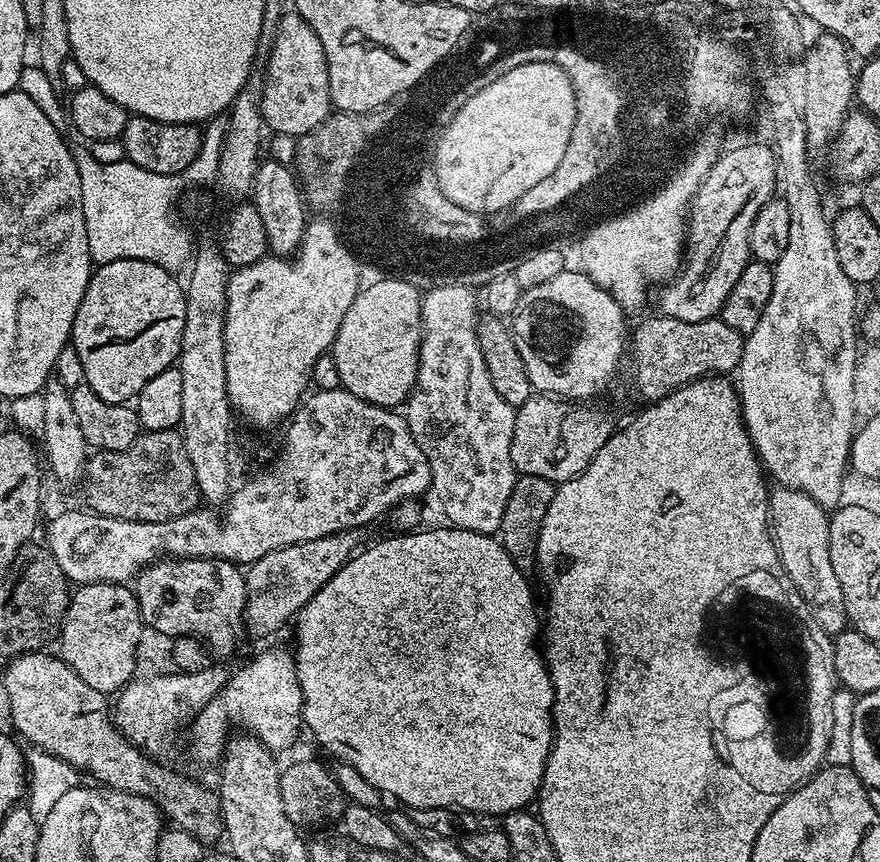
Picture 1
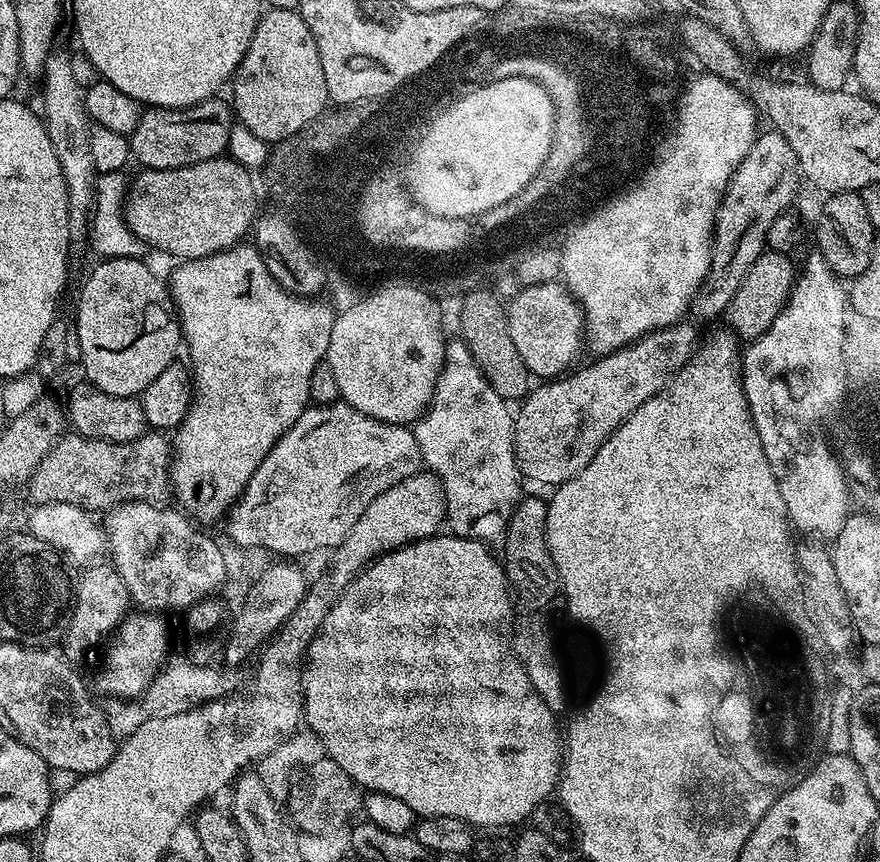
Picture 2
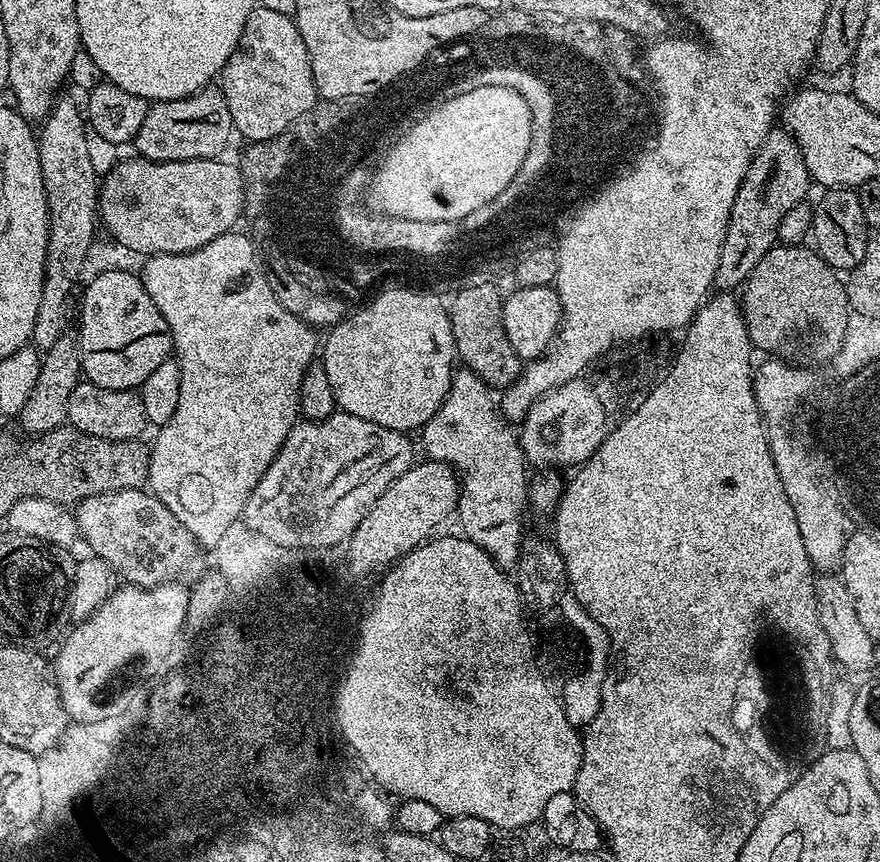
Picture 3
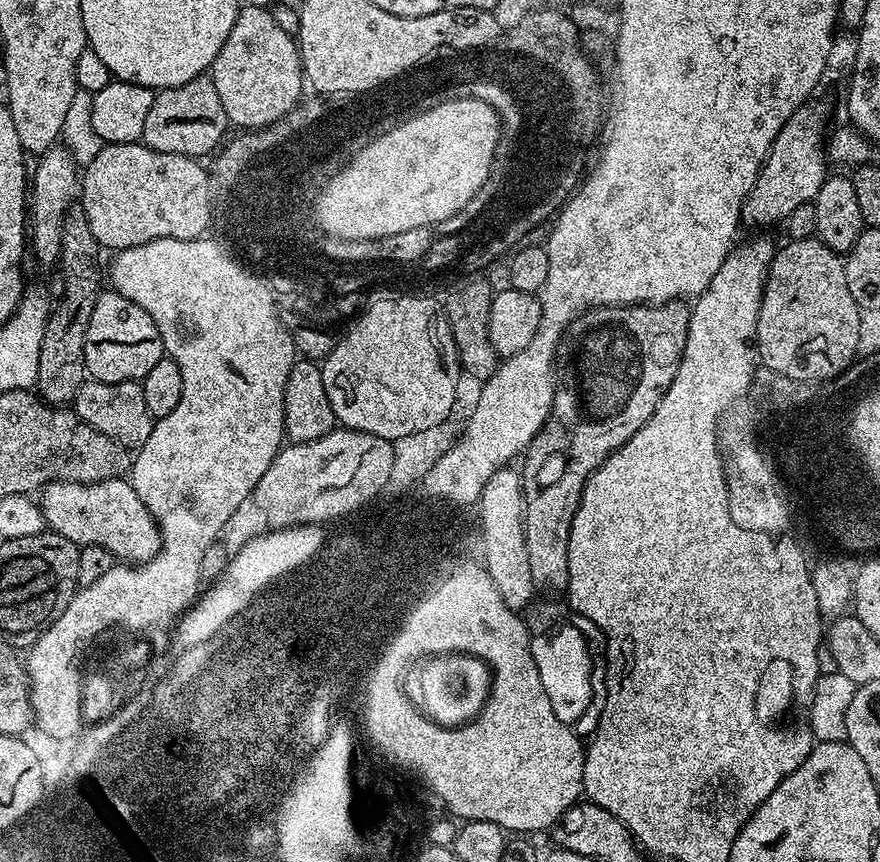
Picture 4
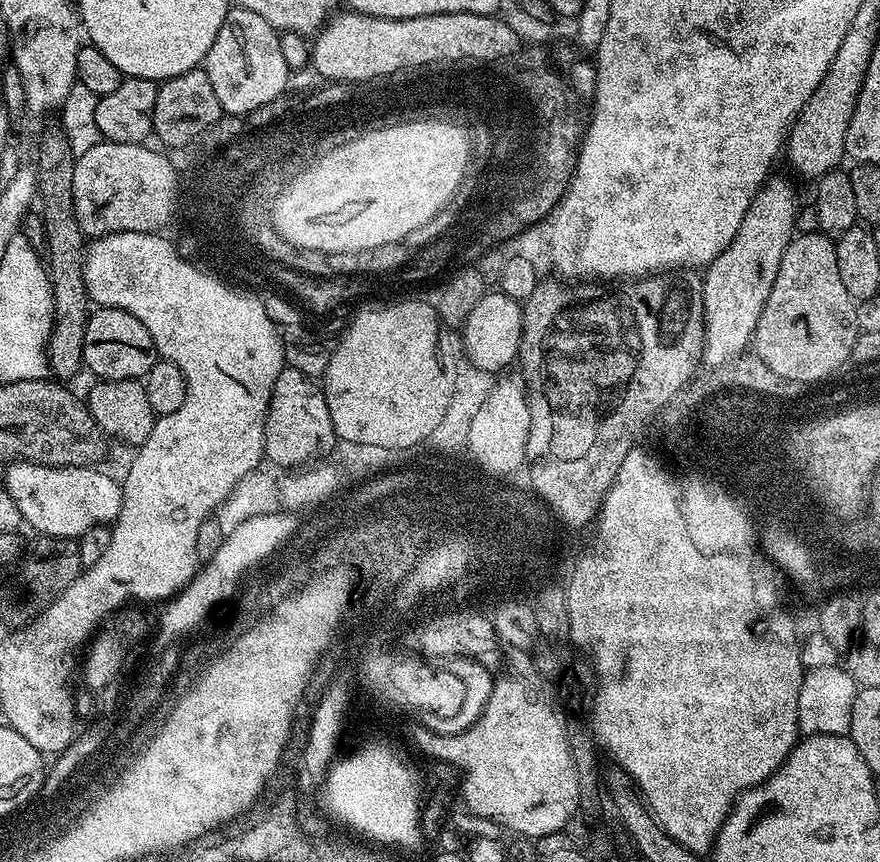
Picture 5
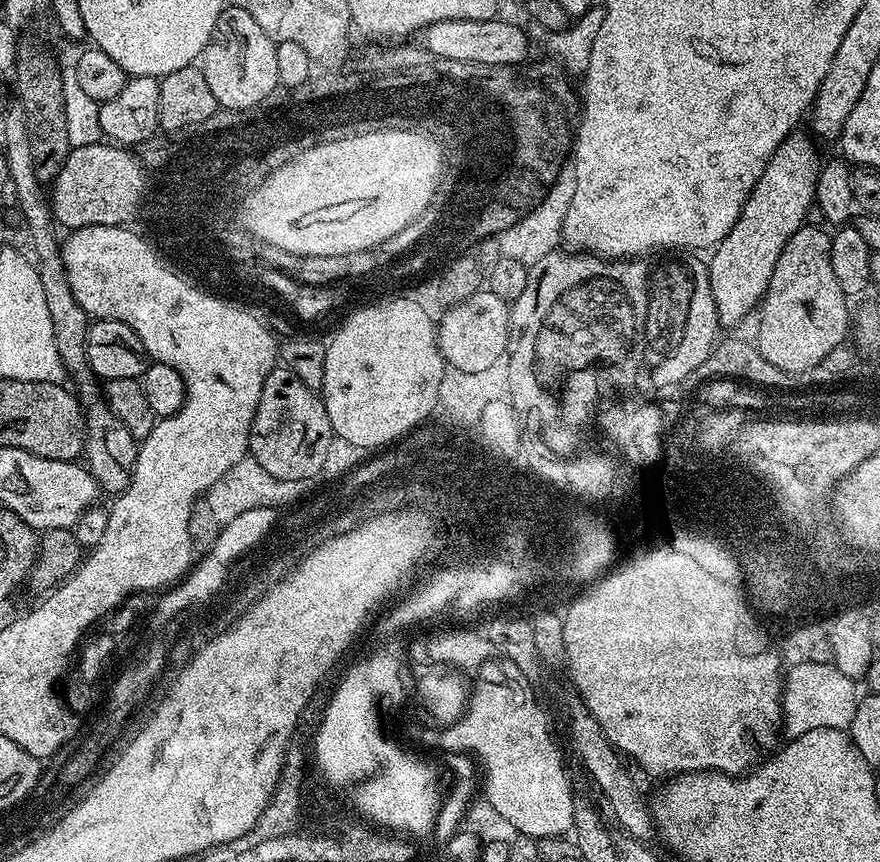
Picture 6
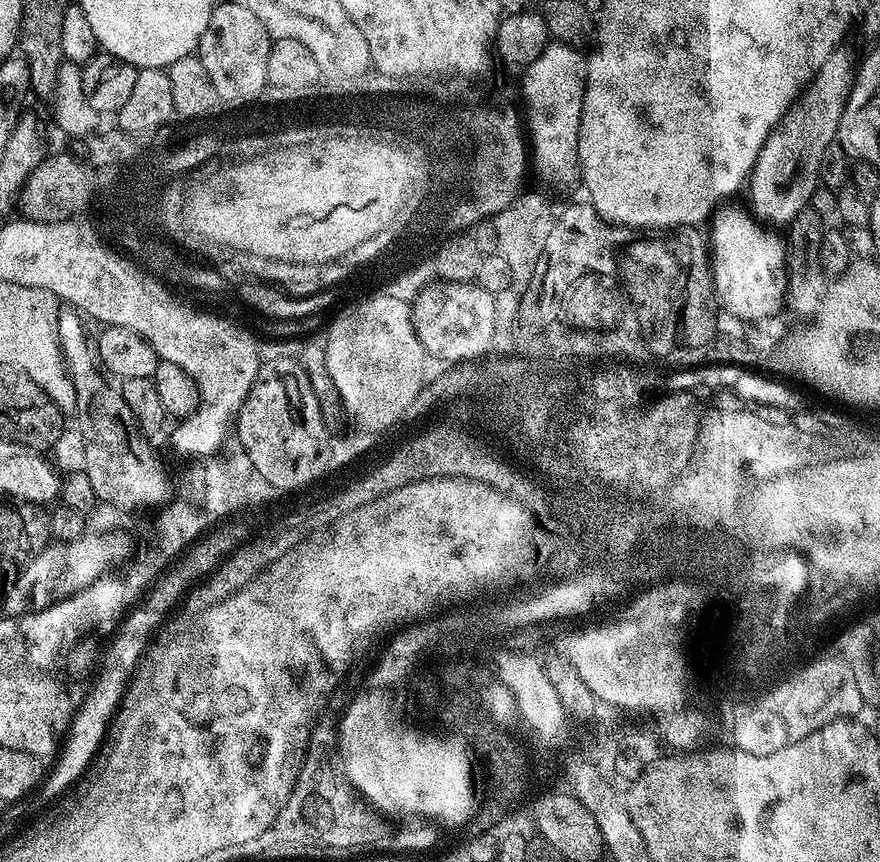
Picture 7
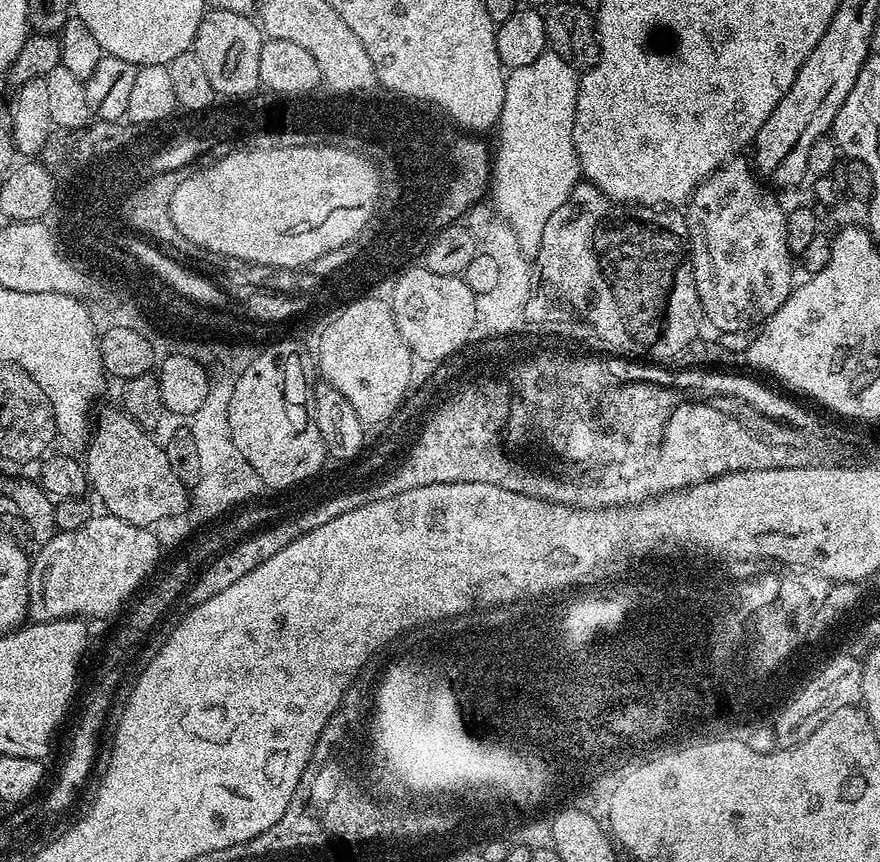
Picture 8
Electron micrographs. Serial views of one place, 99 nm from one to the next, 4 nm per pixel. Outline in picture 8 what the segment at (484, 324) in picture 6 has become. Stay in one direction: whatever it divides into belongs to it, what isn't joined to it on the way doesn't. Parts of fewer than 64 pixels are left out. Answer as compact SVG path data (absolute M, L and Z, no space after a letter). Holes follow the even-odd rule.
M418 266L416 271L409 272L400 282L399 291L396 292L396 315L400 320L400 332L411 350L413 357L438 357L452 351L468 336L468 330L475 323L476 293L466 286L463 275L447 276L434 274L427 266Z

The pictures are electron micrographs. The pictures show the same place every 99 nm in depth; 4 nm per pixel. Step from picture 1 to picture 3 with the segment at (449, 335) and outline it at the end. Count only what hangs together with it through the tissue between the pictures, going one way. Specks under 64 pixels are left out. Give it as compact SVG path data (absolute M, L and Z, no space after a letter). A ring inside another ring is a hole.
M461 367L453 375L442 406L438 406L434 418L423 426L423 455L440 464L447 464L458 473L459 531L468 529L468 540L479 546L487 556L504 552L504 556L508 556L508 566L512 566L519 559L521 549L519 545L512 545L512 528L518 527L524 516L530 476L524 473L526 461L517 433L508 429L511 427L491 395L493 393L488 385L483 384L469 368ZM488 544L500 544L500 548L488 548Z

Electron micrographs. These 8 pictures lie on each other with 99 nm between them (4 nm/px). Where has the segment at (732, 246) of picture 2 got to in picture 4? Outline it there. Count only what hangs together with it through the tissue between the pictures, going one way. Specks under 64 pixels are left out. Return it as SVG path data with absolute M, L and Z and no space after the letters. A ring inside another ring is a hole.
M816 103L803 104L789 118L786 126L778 130L778 138L774 138L770 146L756 185L750 190L740 211L740 222L745 229L752 228L755 224L779 225L788 217L790 210L798 210L798 206L815 201L822 182L830 172L826 163L826 131L824 132L828 108Z

